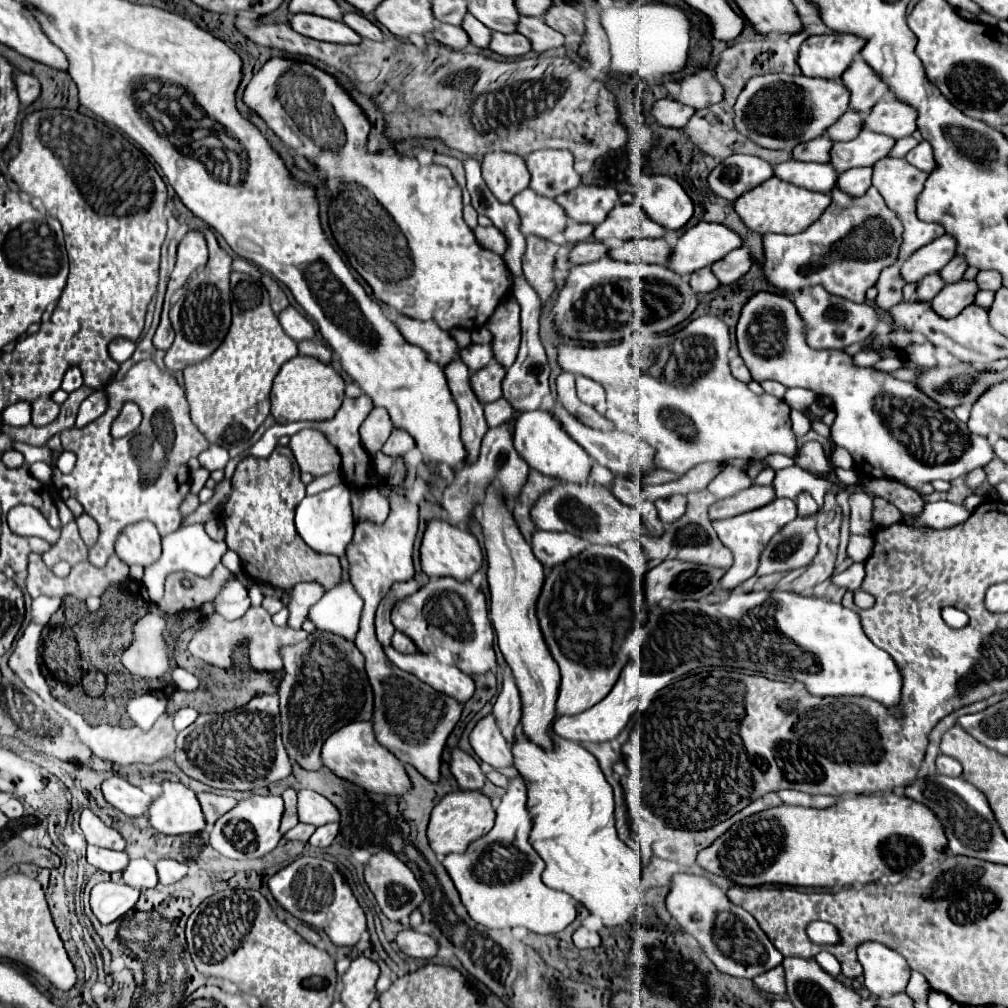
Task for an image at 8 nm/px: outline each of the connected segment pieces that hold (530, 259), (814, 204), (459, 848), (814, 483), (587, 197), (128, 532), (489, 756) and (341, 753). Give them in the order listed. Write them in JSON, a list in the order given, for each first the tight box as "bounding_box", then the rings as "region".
[{"bounding_box":[523,236,559,302],"region":[[[527,236],[527,250],[523,254],[523,274],[527,276],[527,282],[531,282],[535,290],[539,290],[543,302],[555,290],[551,274],[553,274],[553,260],[557,248],[559,246],[555,246],[545,238]]]},{"bounding_box":[733,178,831,234],"region":[[[769,178],[767,182],[759,184],[753,190],[739,196],[733,206],[735,206],[735,212],[739,214],[739,218],[743,220],[743,224],[747,228],[751,228],[753,232],[759,232],[759,234],[797,234],[797,232],[805,230],[807,226],[811,226],[829,204],[831,204],[829,194],[811,192],[805,188],[797,188],[793,184],[787,184],[779,178]]]},{"bounding_box":[427,790,495,858],"region":[[[471,790],[451,792],[431,812],[431,820],[427,828],[429,846],[439,858],[451,852],[463,852],[467,842],[477,840],[479,836],[483,836],[487,830],[493,828],[493,820],[495,820],[495,808],[491,806],[489,796],[485,796],[483,792],[471,792]]]},{"bounding_box":[775,470,845,506],"region":[[[779,470],[775,472],[775,492],[777,498],[793,498],[797,500],[799,492],[809,492],[815,502],[821,506],[823,504],[823,496],[833,490],[833,492],[841,492],[845,490],[841,484],[835,484],[831,480],[819,480],[813,474],[805,472],[805,470]]]},{"bounding_box":[555,186,615,224],"region":[[[577,186],[575,190],[557,196],[555,200],[567,210],[567,216],[575,222],[601,224],[607,212],[615,202],[615,188],[599,188],[599,186]]]},{"bounding_box":[115,520,161,566],"region":[[[141,520],[127,526],[117,538],[115,552],[129,566],[153,564],[161,556],[161,536],[155,524],[151,524],[149,520]]]},{"bounding_box":[469,714,513,768],"region":[[[493,714],[481,718],[469,734],[469,742],[475,754],[489,766],[503,768],[513,762],[513,754],[499,730],[499,724]]]},{"bounding_box":[321,722,411,796],"region":[[[351,722],[339,728],[337,732],[333,732],[321,748],[321,758],[323,758],[323,764],[329,770],[333,770],[337,776],[359,784],[367,792],[399,796],[411,788],[411,782],[405,774],[403,764],[395,760],[395,756],[391,756],[391,752],[387,752],[387,748],[383,748],[375,740],[371,722]]]}]

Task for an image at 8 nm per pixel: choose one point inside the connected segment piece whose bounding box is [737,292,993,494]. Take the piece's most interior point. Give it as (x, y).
(892, 431)

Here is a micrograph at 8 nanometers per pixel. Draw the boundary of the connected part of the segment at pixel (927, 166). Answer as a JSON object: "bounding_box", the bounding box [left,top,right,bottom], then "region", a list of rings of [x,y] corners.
{"bounding_box":[905,142,935,174],"region":[[[921,142],[921,144],[917,144],[917,146],[905,156],[905,160],[907,160],[909,164],[913,164],[915,168],[927,172],[927,174],[931,174],[933,168],[935,168],[933,150],[931,150],[931,144],[929,144],[929,142]]]}

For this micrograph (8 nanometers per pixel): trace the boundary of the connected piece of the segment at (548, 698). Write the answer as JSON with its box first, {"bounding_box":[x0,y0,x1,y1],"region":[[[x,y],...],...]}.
{"bounding_box":[481,488,559,750],"region":[[[491,488],[483,500],[481,518],[485,548],[487,548],[487,580],[491,588],[491,622],[497,632],[499,648],[509,664],[515,684],[521,694],[521,730],[529,742],[539,748],[551,750],[551,722],[555,718],[555,700],[559,690],[559,666],[555,664],[547,644],[541,636],[539,622],[535,616],[535,600],[541,592],[545,572],[541,562],[535,558],[531,546],[521,538],[521,532],[513,520],[511,510],[505,506],[495,488]]]}

